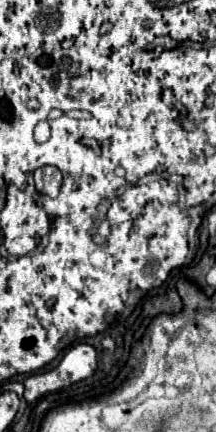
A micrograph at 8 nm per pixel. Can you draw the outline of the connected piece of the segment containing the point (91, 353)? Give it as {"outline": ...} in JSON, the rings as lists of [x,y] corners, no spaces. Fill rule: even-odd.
{"outline":[[[79,343],[65,353],[65,357],[61,359],[61,363],[55,369],[35,373],[25,379],[25,383],[23,383],[25,399],[27,399],[27,403],[31,403],[45,393],[69,387],[71,383],[91,377],[95,373],[95,369],[97,369],[97,351],[91,345]]]}

